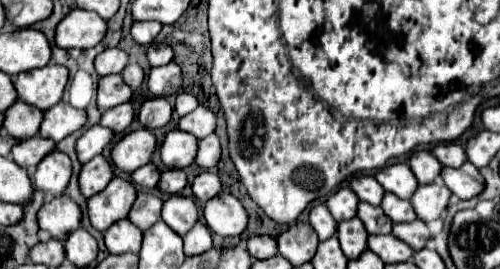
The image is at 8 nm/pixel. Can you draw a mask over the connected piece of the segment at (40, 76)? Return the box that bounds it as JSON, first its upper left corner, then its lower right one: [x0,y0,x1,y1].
[16,64,68,110]

